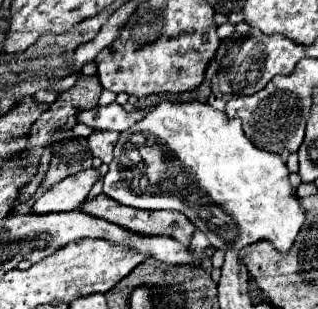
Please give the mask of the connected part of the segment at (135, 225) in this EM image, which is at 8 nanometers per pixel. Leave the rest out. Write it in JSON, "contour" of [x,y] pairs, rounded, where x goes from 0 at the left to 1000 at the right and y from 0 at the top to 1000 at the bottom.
{"contour":[[[330,625],[305,631],[299,644],[267,644],[248,670],[255,683],[368,722],[418,754],[456,754],[456,761],[531,761],[557,767],[557,780],[601,780],[607,761],[607,722],[557,683],[456,683],[456,676],[418,676],[399,663],[374,663],[368,650],[343,650]]]}

